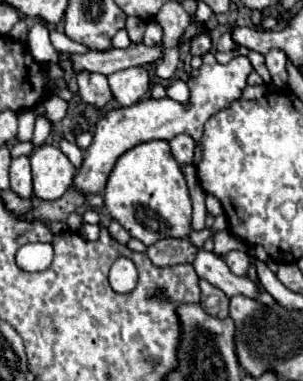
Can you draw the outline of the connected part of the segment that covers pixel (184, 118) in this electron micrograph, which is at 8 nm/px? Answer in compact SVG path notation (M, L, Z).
M205 53L199 75L191 77L187 81L189 91L191 91L191 101L187 107L165 97L159 101L155 101L155 99L139 101L131 107L121 107L121 109L115 109L115 111L109 111L107 115L103 115L97 123L97 131L93 135L91 147L87 149L83 167L79 169L79 173L75 177L75 183L73 183L75 189L83 191L85 195L101 193L105 189L105 183L107 183L117 159L139 143L147 143L153 139L171 141L179 133L187 133L195 139L195 143L199 143L201 135L203 135L203 125L207 123L207 119L211 115L215 115L217 111L229 107L233 101L237 101L241 97L241 91L247 85L247 75L251 71L253 71L253 67L247 57L235 57L227 65L219 65L215 61L213 53Z

